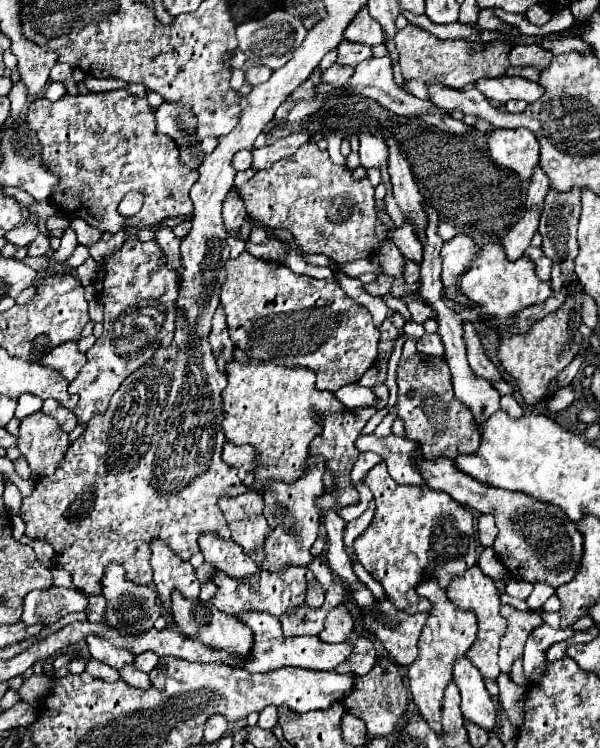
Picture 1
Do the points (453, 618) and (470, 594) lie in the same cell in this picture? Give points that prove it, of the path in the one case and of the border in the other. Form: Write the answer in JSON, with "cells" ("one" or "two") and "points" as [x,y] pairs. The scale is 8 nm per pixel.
{"cells":"two","points":[[447,591],[450,602],[456,608],[466,612],[473,612],[478,621],[476,641],[470,648],[470,651],[466,652],[465,657]]}

